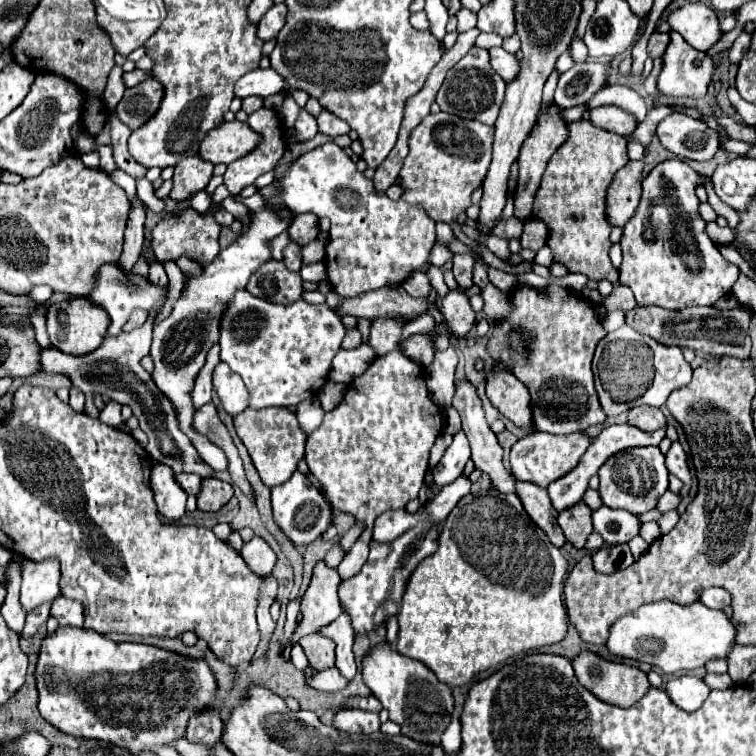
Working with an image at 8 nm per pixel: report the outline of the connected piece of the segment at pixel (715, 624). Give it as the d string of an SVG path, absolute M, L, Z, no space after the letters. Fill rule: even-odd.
M657 601L647 603L613 623L607 649L619 657L645 661L663 673L675 673L703 667L709 659L725 659L735 645L735 635L737 625L725 615L725 611L709 609L701 601L691 605Z

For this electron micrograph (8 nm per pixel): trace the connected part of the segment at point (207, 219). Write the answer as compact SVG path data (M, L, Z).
M193 207L177 209L169 215L163 215L163 219L153 227L153 253L159 259L159 263L165 261L175 261L181 255L187 255L189 259L197 261L199 265L211 263L215 255L219 253L219 235L221 235L221 225L213 217L215 209L209 207L207 213L197 213Z

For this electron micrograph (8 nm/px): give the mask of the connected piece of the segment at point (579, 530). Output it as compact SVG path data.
M581 501L575 507L561 511L559 519L557 519L559 527L563 529L567 541L581 549L587 541L587 537L593 533L593 525L591 525L591 509Z

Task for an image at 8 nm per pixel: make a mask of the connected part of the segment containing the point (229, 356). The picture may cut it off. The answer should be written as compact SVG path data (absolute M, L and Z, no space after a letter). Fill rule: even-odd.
M237 289L221 315L219 333L221 333L219 339L221 361L231 365L231 369L241 375L249 391L249 407L265 409L265 407L295 407L301 401L305 401L305 395L317 395L329 377L331 361L341 349L341 341L347 329L341 323L341 317L333 309L329 309L327 303L309 305L303 299L299 299L289 305L275 305L267 303L265 299L253 297L247 289Z

